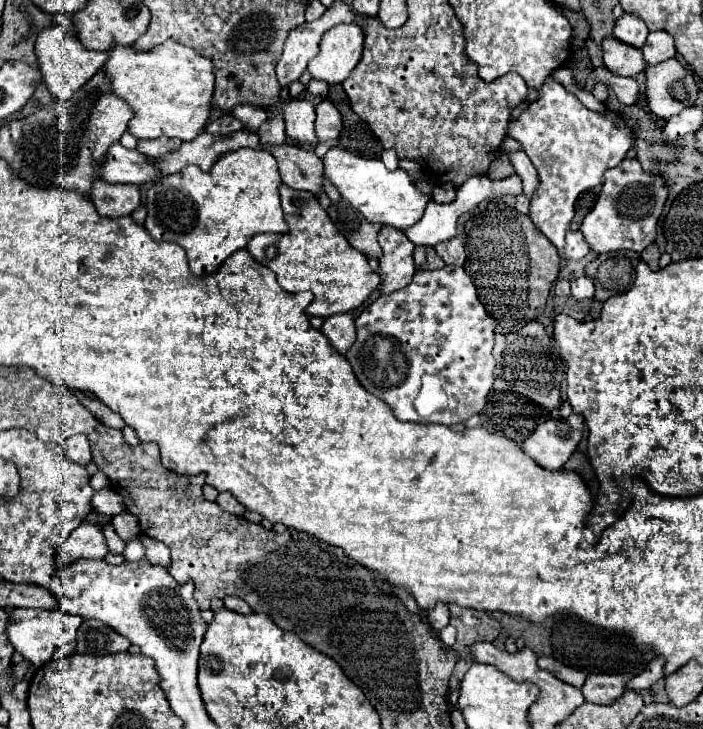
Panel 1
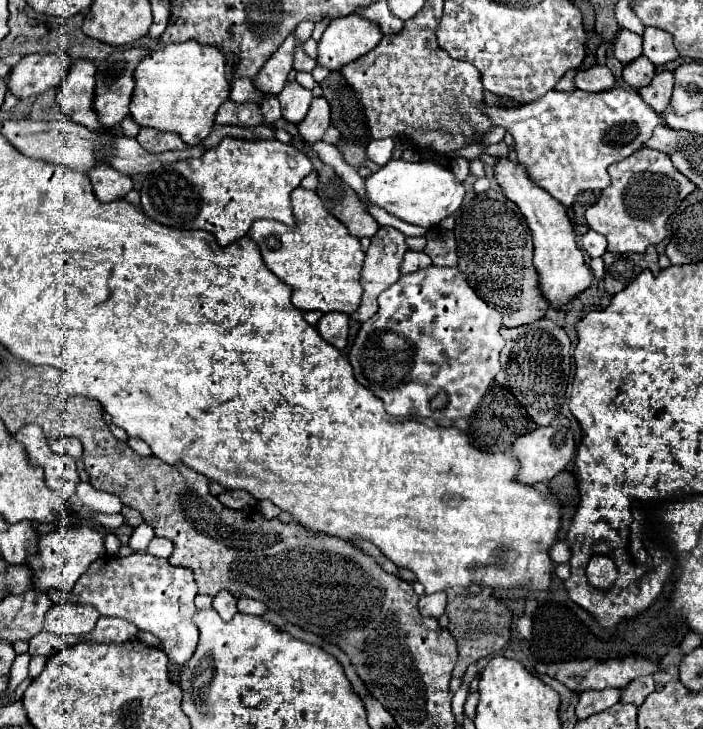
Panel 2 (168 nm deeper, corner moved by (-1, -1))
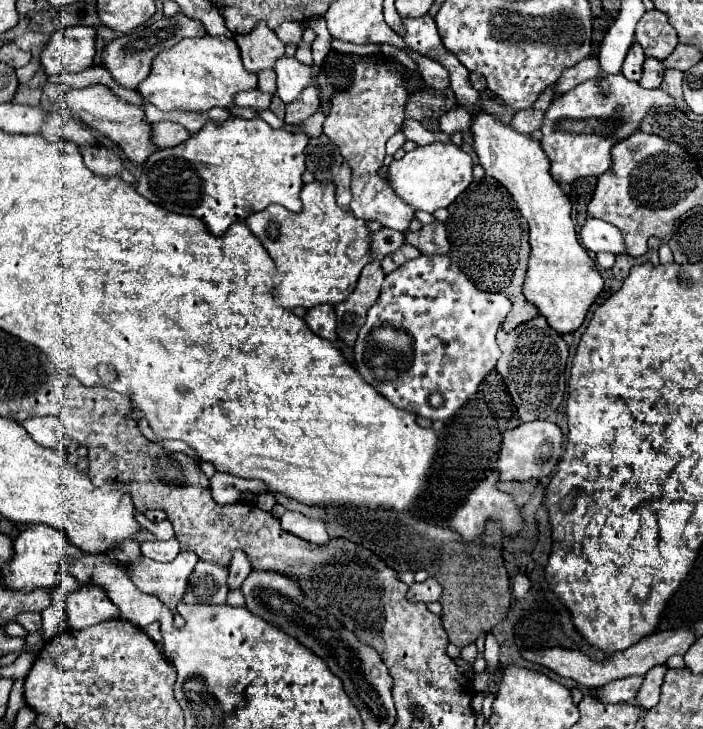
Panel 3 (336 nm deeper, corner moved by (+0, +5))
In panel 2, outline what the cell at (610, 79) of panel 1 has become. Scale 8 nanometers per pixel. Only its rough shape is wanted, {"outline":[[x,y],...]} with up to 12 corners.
{"outline":[[673,72],[657,74],[639,96],[657,112],[669,104]]}

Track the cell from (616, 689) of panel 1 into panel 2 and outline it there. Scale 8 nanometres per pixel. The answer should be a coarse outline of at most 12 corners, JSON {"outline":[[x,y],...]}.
{"outline":[[651,676],[631,680],[621,688],[621,702],[641,706],[655,690]]}

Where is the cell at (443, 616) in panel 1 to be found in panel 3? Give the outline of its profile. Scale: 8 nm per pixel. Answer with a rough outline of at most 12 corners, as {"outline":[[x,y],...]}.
{"outline":[[434,578],[414,582],[408,590],[410,602],[436,602],[442,594]]}

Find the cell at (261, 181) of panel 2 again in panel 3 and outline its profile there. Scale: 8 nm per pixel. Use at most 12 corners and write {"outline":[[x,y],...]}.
{"outline":[[208,122],[136,190],[212,236],[300,212],[304,132]]}

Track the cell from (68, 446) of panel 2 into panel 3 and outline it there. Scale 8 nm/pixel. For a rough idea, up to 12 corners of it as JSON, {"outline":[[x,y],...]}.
{"outline":[[34,416],[22,422],[34,442],[62,448],[60,418]]}

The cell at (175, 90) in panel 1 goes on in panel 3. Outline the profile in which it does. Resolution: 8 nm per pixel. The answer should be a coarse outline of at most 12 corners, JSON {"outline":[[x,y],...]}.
{"outline":[[236,40],[162,50],[138,86],[158,110],[206,112],[256,88]]}

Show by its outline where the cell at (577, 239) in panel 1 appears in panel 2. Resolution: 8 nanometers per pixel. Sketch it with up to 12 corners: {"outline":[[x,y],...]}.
{"outline":[[593,230],[581,236],[581,248],[591,256],[603,256],[607,242]]}

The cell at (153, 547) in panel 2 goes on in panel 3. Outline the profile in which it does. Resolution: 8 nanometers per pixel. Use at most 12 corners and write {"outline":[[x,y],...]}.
{"outline":[[135,511],[142,528],[150,530],[158,540],[174,536],[170,520],[152,522]]}

